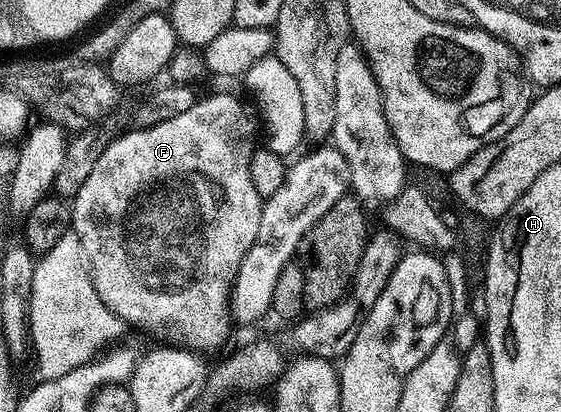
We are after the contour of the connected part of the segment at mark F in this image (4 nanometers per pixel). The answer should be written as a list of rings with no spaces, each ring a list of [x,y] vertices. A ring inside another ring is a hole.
[[[211,95],[208,99],[200,98],[191,109],[185,110],[185,113],[180,113],[177,117],[170,117],[167,121],[161,121],[151,127],[136,126],[133,131],[124,130],[118,139],[107,146],[105,153],[97,157],[93,173],[89,173],[85,185],[81,185],[71,203],[71,225],[77,247],[87,260],[93,289],[97,289],[97,297],[101,297],[101,301],[105,301],[107,308],[118,319],[122,319],[124,324],[136,323],[139,327],[159,327],[162,323],[168,323],[169,326],[176,327],[183,334],[182,342],[200,353],[208,353],[207,351],[213,350],[214,347],[221,346],[231,335],[231,325],[227,321],[225,311],[229,309],[229,300],[233,295],[241,261],[245,253],[249,253],[249,249],[257,243],[257,229],[261,229],[263,199],[257,193],[257,189],[253,189],[253,180],[249,177],[249,161],[257,150],[257,119],[252,108],[248,107],[235,95]]]

